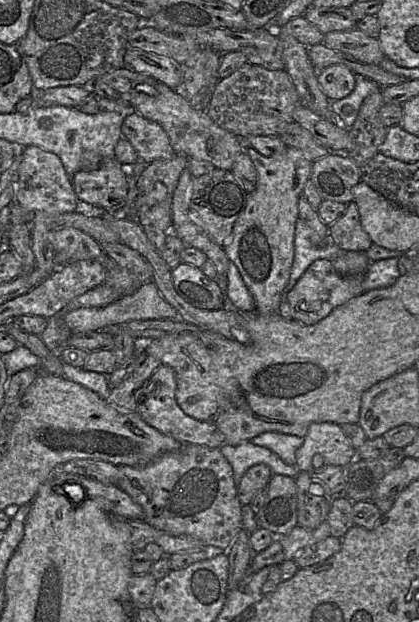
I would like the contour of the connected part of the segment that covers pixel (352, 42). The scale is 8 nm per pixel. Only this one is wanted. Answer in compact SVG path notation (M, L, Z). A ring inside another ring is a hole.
M356 28L328 32L324 34L322 43L330 49L349 54L366 64L380 65L385 57L378 39Z

